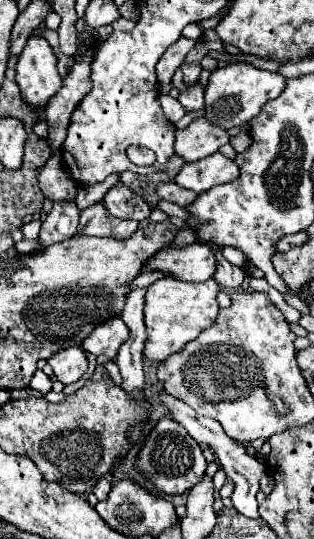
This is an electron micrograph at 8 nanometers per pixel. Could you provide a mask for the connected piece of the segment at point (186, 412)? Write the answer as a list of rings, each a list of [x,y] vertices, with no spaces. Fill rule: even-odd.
[[[161,395],[161,401],[169,407],[173,419],[175,419],[177,423],[181,423],[181,425],[187,429],[187,433],[189,433],[197,443],[205,443],[205,445],[209,445],[209,447],[213,449],[215,457],[217,457],[219,463],[221,463],[221,469],[223,469],[223,471],[227,473],[227,477],[235,483],[235,491],[233,491],[233,495],[231,495],[233,507],[235,507],[241,515],[245,515],[245,517],[249,517],[249,519],[259,519],[255,495],[257,495],[257,491],[259,491],[259,479],[267,473],[265,463],[263,463],[261,459],[257,459],[257,457],[249,457],[247,451],[245,451],[245,447],[243,447],[241,443],[233,441],[233,439],[223,431],[223,427],[221,427],[217,421],[213,421],[213,419],[209,419],[209,417],[197,415],[189,405],[185,405],[183,401],[179,401],[179,399],[171,397],[171,395]]]

